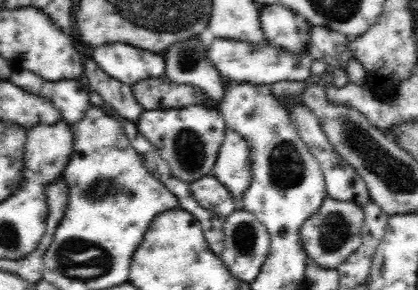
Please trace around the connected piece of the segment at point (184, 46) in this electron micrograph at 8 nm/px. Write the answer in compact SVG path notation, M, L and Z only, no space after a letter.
M200 35L173 42L162 52L165 75L176 84L200 87L208 97L219 102L223 95L223 79L206 52L208 44Z

